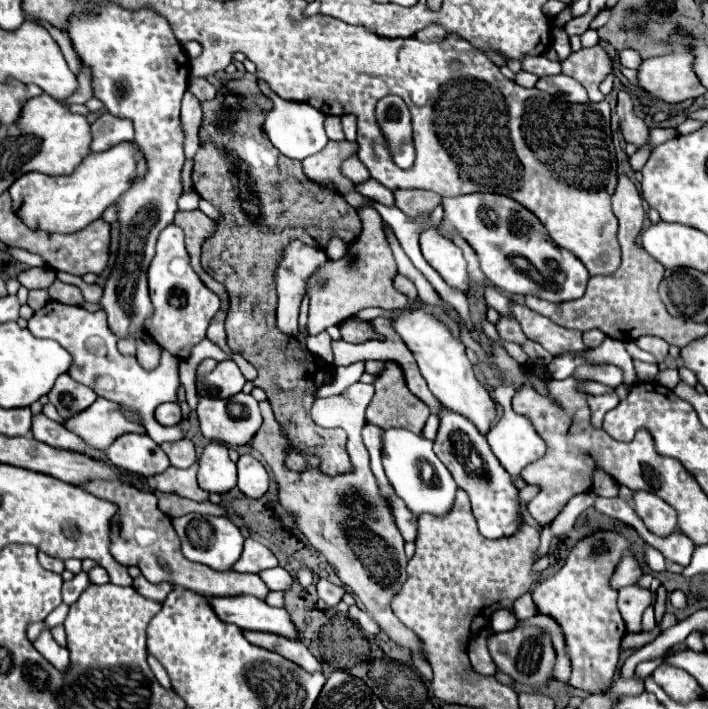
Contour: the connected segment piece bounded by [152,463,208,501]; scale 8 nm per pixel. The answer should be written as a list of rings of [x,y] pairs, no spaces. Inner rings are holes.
[[[194,463],[188,469],[168,467],[164,473],[158,473],[152,477],[152,481],[154,481],[152,485],[156,485],[156,489],[160,489],[160,491],[174,491],[192,501],[204,501],[204,499],[208,499],[208,493],[198,485],[196,471],[198,471],[198,463]]]

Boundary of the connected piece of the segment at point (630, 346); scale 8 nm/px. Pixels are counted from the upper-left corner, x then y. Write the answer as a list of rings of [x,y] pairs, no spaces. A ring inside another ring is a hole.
[[[630,341],[630,343],[626,343],[626,349],[628,349],[628,353],[632,355],[632,359],[640,359],[640,361],[654,361],[656,363],[656,359],[654,359],[654,355],[650,355],[650,353],[646,353],[646,351],[642,351],[642,349],[638,349],[636,345],[634,345],[634,341]]]

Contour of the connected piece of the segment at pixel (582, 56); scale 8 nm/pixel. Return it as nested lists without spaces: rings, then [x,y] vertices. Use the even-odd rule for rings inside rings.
[[[594,45],[594,47],[582,47],[580,51],[572,51],[564,61],[561,63],[562,73],[580,81],[584,85],[584,89],[588,91],[588,97],[590,101],[598,103],[598,101],[604,101],[604,95],[598,91],[598,85],[614,71],[614,63],[610,59],[610,55],[606,53],[604,47],[600,45]]]

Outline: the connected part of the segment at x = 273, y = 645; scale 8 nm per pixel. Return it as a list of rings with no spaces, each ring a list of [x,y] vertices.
[[[244,631],[244,637],[258,647],[264,647],[268,651],[276,651],[288,661],[300,665],[308,673],[322,673],[322,663],[306,649],[300,641],[288,641],[286,637],[272,635],[272,633],[260,633],[260,631]]]

